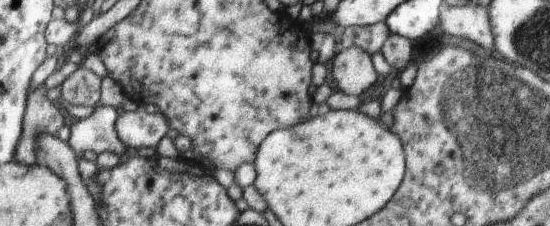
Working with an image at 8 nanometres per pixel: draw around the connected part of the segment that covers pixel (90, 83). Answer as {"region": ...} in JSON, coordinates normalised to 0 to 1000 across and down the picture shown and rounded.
{"region":[[[144,288],[113,367],[111,438],[127,465],[173,478],[184,425],[184,345]]]}

